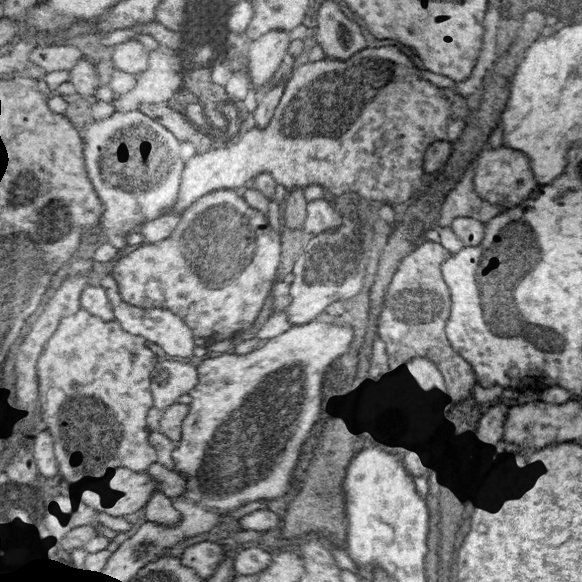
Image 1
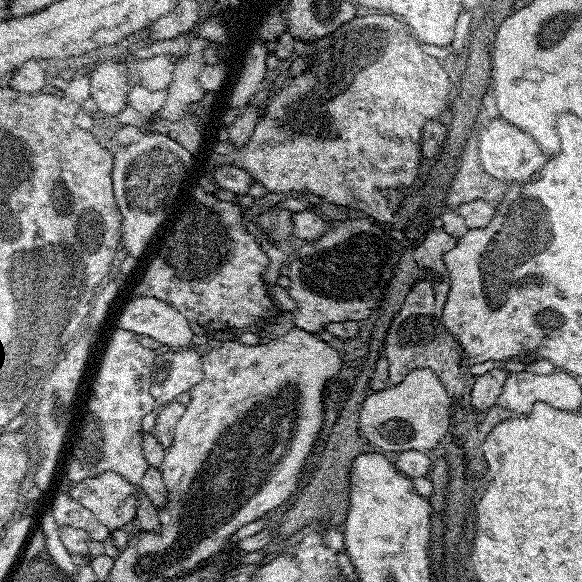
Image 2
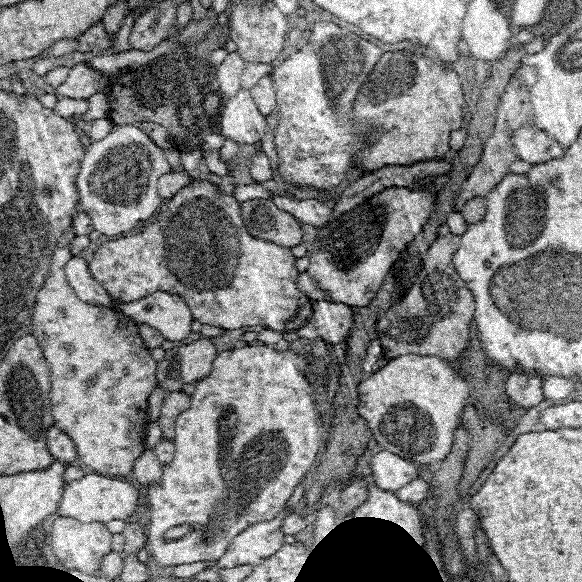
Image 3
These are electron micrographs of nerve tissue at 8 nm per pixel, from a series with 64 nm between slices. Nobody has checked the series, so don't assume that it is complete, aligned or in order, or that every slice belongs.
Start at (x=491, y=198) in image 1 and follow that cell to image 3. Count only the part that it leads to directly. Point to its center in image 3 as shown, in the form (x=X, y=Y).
(x=535, y=147)

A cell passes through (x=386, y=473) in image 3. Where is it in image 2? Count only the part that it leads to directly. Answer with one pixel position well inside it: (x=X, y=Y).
(x=412, y=464)

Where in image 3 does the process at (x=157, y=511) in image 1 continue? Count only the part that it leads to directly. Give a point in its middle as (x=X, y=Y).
(x=148, y=469)

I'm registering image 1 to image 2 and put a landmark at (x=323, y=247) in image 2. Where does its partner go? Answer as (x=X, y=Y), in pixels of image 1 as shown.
(x=324, y=234)

